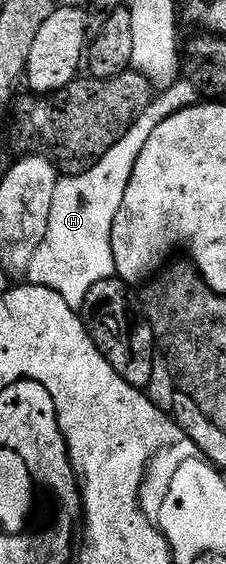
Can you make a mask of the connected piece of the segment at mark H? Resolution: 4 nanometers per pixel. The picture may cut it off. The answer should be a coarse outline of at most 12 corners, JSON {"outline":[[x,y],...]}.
{"outline":[[182,76],[90,170],[61,176],[28,281],[74,308],[114,277],[111,228],[143,144],[196,106]]}

